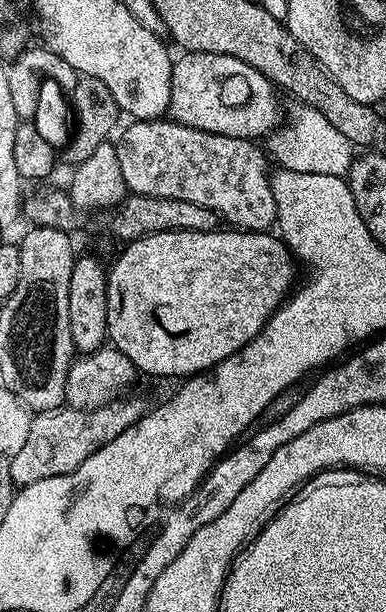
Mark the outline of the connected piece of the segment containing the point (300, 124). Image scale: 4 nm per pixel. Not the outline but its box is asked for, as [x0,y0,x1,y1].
[267,103,355,177]

